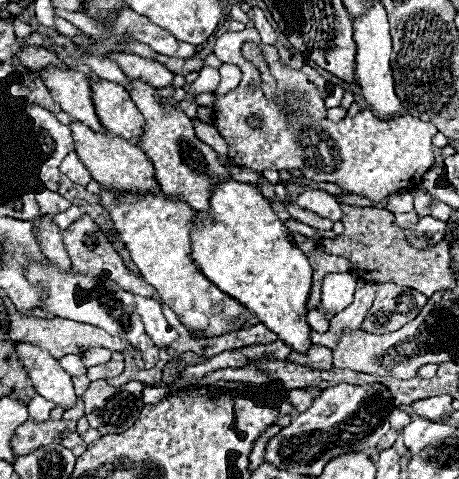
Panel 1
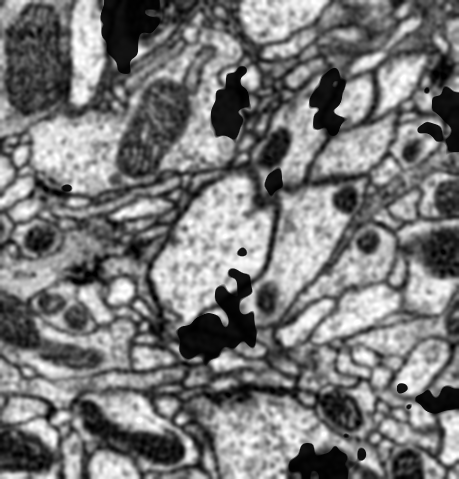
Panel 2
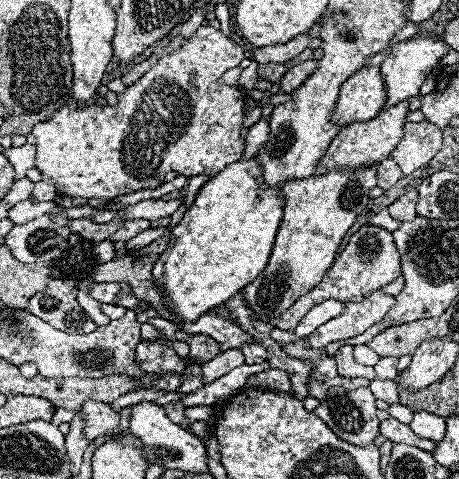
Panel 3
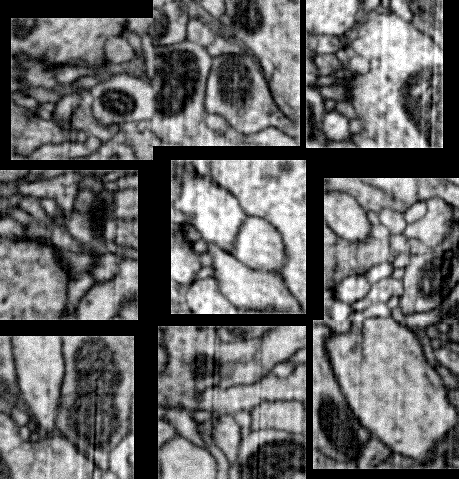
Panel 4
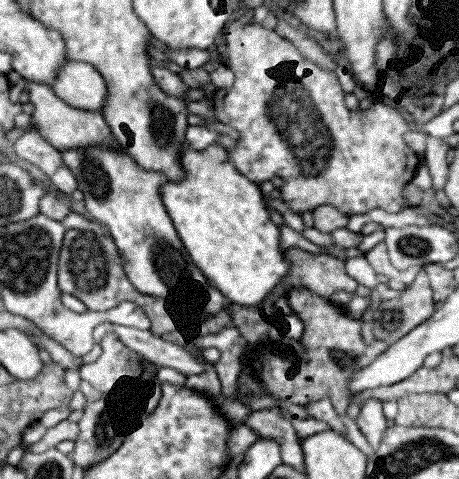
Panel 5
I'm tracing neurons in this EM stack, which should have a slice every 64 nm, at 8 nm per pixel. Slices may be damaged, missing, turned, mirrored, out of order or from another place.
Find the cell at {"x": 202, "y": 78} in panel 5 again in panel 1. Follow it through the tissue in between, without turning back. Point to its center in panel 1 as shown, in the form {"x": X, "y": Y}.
{"x": 180, "y": 67}

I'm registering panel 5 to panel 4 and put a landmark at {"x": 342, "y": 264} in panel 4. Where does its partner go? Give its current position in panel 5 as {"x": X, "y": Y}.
{"x": 18, "y": 406}

